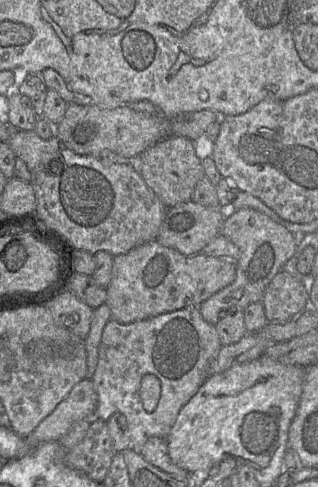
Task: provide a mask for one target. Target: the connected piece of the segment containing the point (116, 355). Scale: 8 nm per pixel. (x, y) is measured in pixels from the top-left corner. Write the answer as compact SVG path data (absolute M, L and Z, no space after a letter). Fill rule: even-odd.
M186 307L130 324L123 324L111 318L102 332L98 363L91 379L97 395L94 418L106 422L115 413L124 415L129 430L130 449L140 454L142 446L149 438L167 437L182 407L209 377L209 367L221 347L215 326L202 318L198 307ZM145 375L155 376L160 384L160 399L152 413L144 410L139 395L140 382Z

